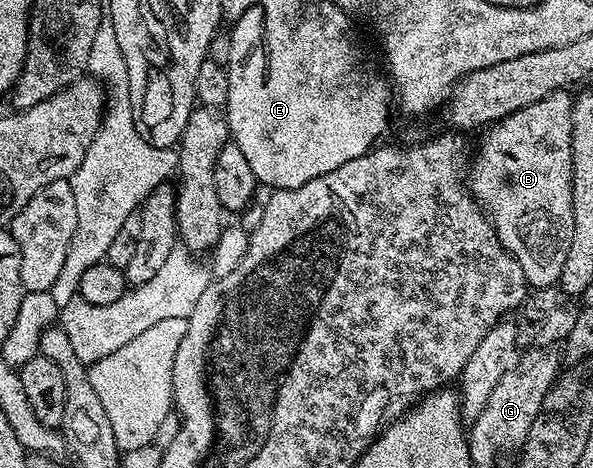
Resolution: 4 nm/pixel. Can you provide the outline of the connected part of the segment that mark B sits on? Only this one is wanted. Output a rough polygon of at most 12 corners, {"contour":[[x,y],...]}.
{"contour":[[573,99],[482,132],[469,190],[532,288],[573,238]]}

